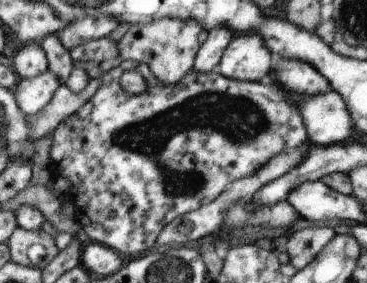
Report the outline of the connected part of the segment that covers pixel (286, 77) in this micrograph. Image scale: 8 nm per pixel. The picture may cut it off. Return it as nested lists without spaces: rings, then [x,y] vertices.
[[[284,56],[272,59],[274,80],[280,82],[284,90],[292,90],[294,94],[322,94],[331,90],[330,82],[314,65],[304,60]]]

